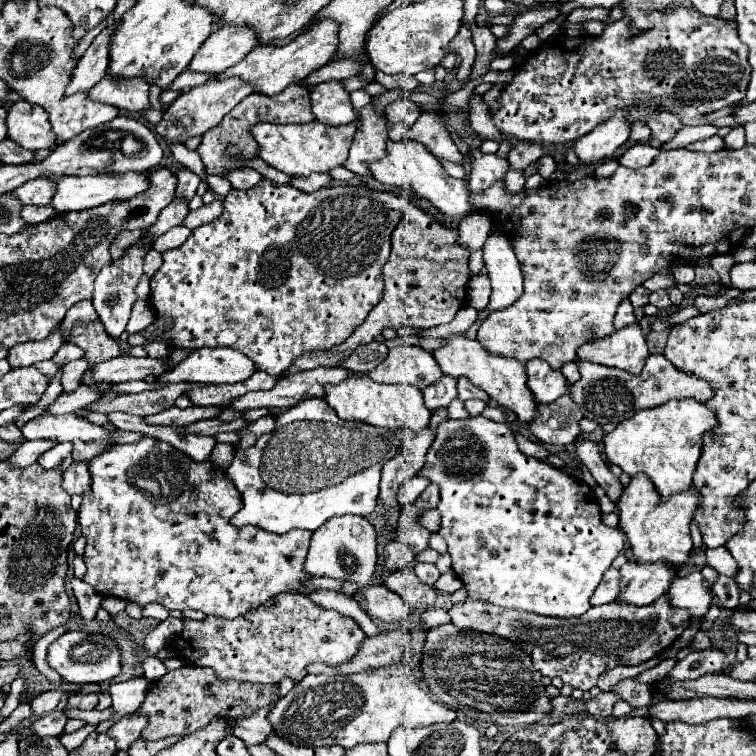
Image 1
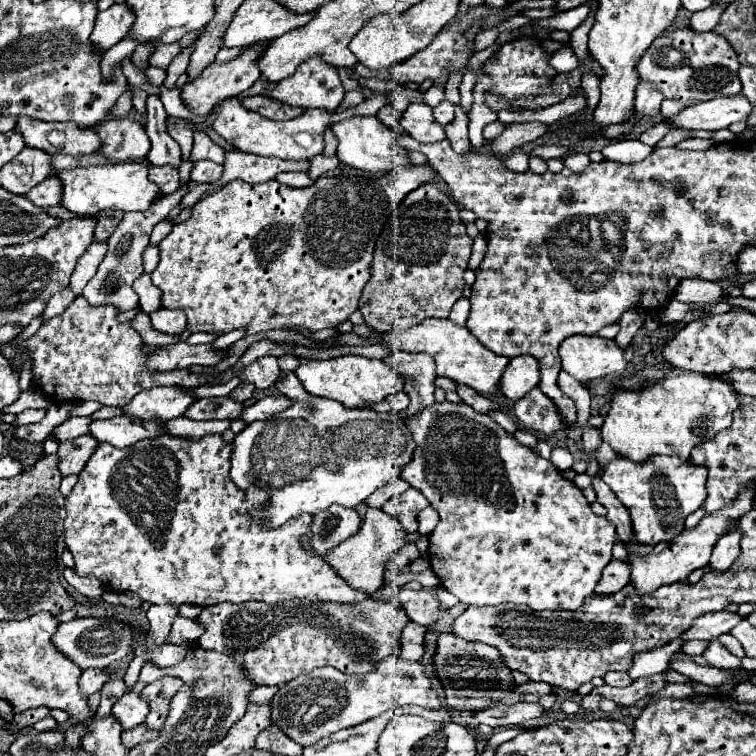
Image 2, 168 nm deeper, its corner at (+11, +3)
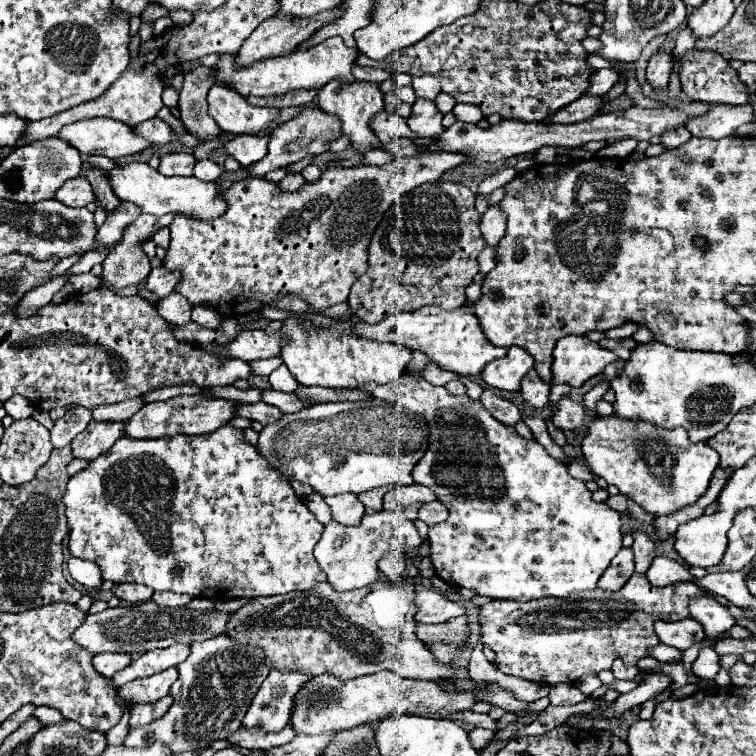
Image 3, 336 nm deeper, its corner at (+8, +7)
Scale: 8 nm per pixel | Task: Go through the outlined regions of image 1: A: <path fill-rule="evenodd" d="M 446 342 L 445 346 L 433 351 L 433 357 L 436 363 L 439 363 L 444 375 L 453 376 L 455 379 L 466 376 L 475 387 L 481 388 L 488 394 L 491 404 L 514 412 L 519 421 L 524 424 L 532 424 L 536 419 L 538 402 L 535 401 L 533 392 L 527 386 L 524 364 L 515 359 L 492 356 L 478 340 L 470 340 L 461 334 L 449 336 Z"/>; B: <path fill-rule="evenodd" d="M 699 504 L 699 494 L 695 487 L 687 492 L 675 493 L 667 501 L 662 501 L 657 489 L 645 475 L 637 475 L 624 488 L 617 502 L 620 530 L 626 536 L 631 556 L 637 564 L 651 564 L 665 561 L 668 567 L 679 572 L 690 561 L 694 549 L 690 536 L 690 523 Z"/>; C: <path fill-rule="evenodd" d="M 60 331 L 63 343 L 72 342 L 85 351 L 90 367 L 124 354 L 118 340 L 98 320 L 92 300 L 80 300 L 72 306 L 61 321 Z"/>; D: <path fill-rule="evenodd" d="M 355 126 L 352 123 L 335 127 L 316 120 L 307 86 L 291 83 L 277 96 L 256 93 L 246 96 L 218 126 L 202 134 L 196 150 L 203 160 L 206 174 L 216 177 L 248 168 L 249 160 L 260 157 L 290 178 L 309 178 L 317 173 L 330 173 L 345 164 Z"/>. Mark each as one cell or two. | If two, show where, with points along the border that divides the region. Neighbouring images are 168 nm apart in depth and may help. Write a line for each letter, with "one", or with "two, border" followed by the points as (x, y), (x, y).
A: one
B: one
C: two, border (97, 319), (87, 324), (77, 324), (71, 330), (69, 341)
D: two, border (315, 120), (256, 123), (250, 134), (259, 146), (260, 156)

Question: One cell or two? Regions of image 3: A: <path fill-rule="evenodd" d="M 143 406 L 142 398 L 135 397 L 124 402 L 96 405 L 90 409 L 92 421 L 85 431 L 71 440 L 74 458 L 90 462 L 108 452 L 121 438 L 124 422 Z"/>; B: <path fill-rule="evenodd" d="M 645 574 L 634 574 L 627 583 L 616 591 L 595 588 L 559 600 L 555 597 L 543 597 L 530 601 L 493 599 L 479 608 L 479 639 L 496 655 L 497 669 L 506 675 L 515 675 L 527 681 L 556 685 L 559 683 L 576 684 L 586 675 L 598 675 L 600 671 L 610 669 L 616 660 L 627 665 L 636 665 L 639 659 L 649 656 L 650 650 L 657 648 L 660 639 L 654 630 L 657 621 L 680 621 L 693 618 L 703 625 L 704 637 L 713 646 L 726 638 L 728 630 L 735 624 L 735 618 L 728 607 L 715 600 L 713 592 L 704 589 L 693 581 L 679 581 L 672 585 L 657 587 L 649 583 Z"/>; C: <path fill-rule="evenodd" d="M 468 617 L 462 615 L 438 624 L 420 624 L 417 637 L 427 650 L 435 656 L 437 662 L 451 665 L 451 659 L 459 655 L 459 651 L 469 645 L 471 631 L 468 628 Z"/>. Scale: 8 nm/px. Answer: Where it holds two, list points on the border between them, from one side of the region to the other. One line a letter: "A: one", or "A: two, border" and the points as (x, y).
A: two, border (92, 421), (100, 423), (123, 422)
B: two, border (714, 600), (704, 596), (693, 599), (689, 603), (691, 617)
C: one

